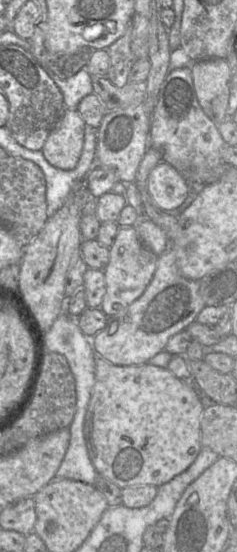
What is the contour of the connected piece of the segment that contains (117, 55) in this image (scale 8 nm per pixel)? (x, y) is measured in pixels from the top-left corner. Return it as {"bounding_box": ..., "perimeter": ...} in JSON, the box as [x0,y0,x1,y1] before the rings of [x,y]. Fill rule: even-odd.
{"bounding_box":[107,27,138,87],"perimeter":[[[130,27],[125,33],[113,42],[107,50],[110,57],[110,65],[107,78],[117,87],[123,87],[128,83],[128,74],[133,64],[138,60],[131,50]]]}

